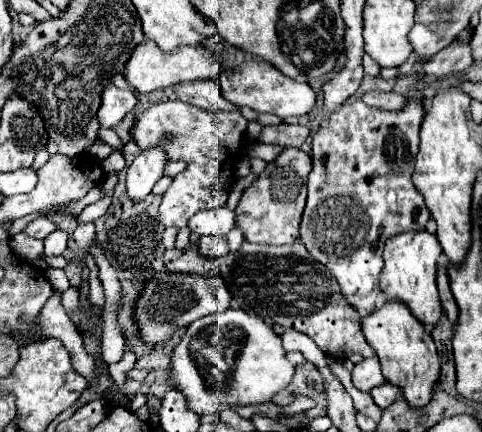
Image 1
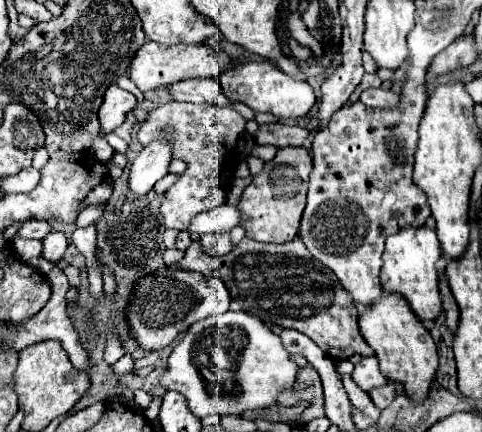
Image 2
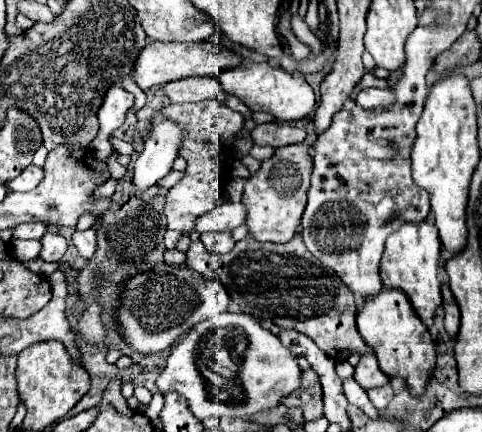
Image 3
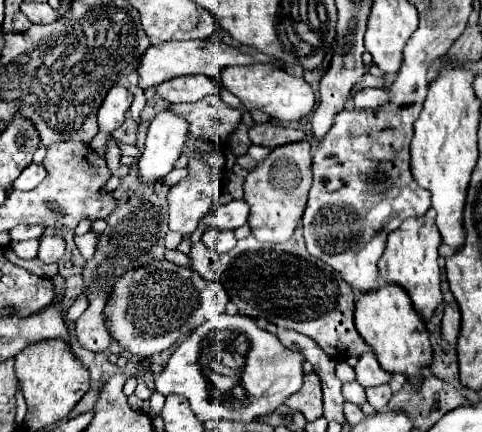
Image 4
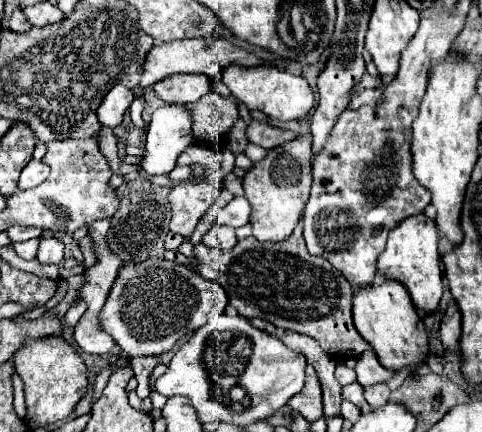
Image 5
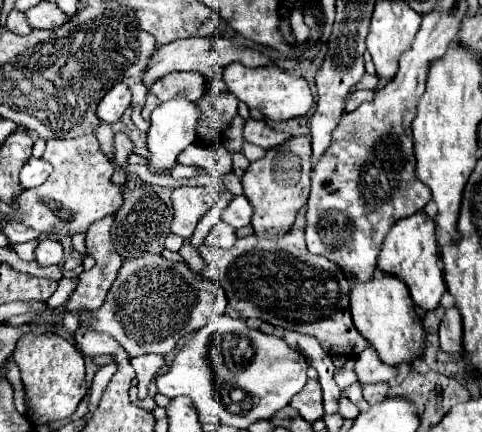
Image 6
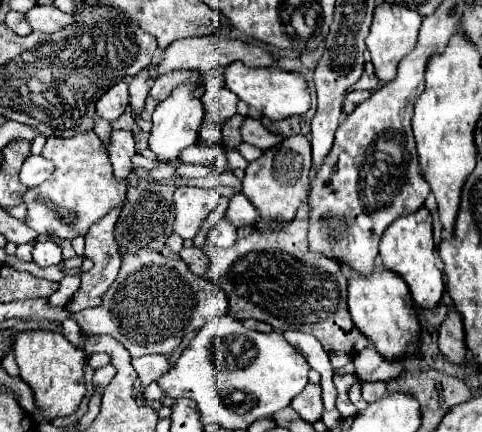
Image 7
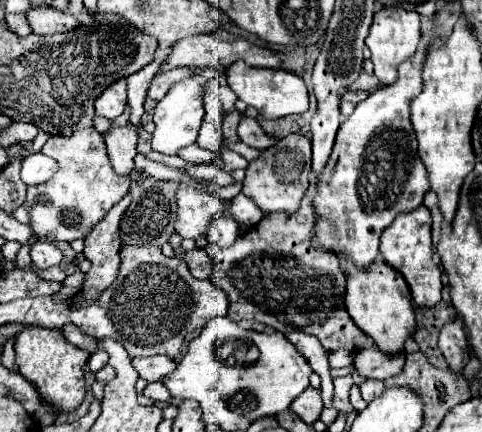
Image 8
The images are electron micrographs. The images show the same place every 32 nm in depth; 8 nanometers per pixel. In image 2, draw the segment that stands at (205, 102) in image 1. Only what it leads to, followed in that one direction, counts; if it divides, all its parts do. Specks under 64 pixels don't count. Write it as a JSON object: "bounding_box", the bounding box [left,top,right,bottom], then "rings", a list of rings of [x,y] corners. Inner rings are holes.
{"bounding_box":[166,78,230,106],"rings":[[[216,78],[180,80],[166,88],[176,102],[194,102],[194,104],[212,102],[212,104],[220,104],[220,106],[230,106],[228,98],[220,90],[220,84]]]}

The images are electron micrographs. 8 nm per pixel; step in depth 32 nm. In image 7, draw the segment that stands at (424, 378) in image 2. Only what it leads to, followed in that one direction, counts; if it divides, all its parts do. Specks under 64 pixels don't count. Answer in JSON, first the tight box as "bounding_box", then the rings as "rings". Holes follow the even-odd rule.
{"bounding_box":[344,264,420,360],"rings":[[[382,264],[374,266],[368,276],[362,276],[354,268],[346,268],[344,276],[348,278],[348,310],[356,328],[360,328],[360,332],[364,332],[368,340],[372,340],[372,344],[386,360],[404,358],[406,346],[418,344],[420,324],[410,290],[402,276],[384,268]]]}

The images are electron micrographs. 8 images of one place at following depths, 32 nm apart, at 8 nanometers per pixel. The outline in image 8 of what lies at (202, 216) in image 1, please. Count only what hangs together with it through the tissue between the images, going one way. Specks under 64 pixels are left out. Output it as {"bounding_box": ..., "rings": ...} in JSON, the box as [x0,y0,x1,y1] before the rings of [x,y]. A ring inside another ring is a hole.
{"bounding_box":[232,194,266,226],"rings":[[[238,194],[232,200],[232,216],[236,216],[238,224],[252,226],[252,224],[258,224],[260,220],[264,220],[266,212],[262,208],[258,208],[256,204],[252,204],[252,200],[246,198],[244,194]]]}

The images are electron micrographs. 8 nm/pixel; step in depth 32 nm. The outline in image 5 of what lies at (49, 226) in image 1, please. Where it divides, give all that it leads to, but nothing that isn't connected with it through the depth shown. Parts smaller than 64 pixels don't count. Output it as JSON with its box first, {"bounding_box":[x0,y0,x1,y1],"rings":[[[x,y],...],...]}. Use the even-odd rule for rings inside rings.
{"bounding_box":[6,224,42,242],"rings":[[[16,224],[16,226],[10,226],[10,228],[6,230],[6,234],[8,234],[10,242],[26,242],[26,240],[30,240],[30,238],[40,238],[42,232],[40,232],[38,228],[28,228],[28,226]]]}

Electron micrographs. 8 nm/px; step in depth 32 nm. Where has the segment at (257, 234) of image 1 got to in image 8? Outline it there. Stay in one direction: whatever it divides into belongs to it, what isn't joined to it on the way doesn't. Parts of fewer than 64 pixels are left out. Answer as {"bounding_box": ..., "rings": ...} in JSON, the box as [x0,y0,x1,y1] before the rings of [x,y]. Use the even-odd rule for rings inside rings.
{"bounding_box":[242,136,312,212],"rings":[[[306,136],[298,138],[298,144],[286,146],[286,140],[268,148],[260,158],[252,160],[246,168],[246,178],[244,178],[244,188],[242,194],[252,198],[260,208],[266,212],[276,212],[276,210],[286,210],[294,212],[300,206],[300,200],[308,188],[308,174],[310,174],[310,164],[312,164],[312,150],[310,150],[310,140]],[[276,156],[282,156],[292,162],[292,168],[286,168],[286,162],[278,160]]]}

